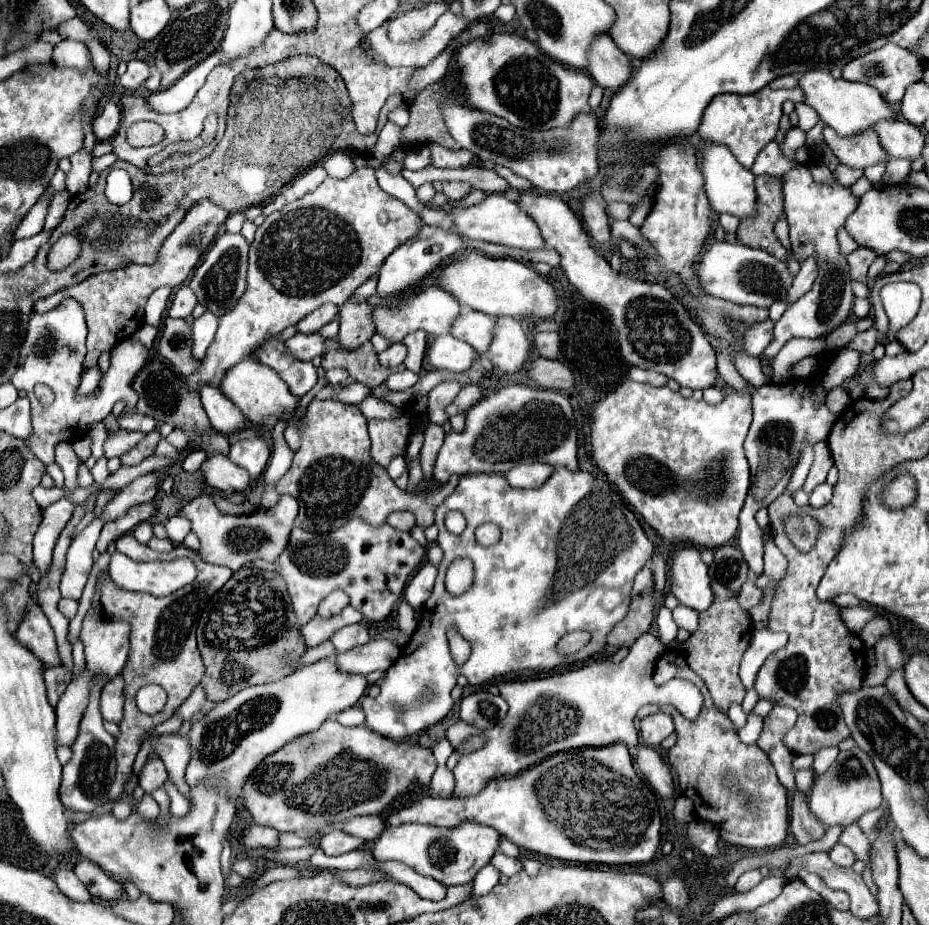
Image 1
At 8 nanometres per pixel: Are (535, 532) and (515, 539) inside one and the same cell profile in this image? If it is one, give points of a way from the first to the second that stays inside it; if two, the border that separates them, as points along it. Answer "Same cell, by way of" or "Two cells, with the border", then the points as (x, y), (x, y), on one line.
Same cell, by way of (525, 536)

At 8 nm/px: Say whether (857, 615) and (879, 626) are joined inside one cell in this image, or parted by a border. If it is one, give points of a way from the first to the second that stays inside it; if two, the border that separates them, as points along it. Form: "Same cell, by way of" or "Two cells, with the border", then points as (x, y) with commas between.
Two cells, with the border (859, 635), (862, 629), (864, 628), (864, 625), (868, 621), (871, 621), (874, 617), (877, 617), (880, 613)

